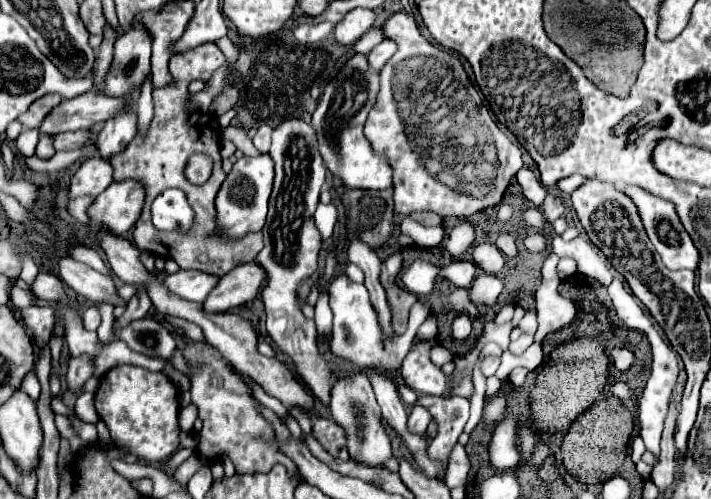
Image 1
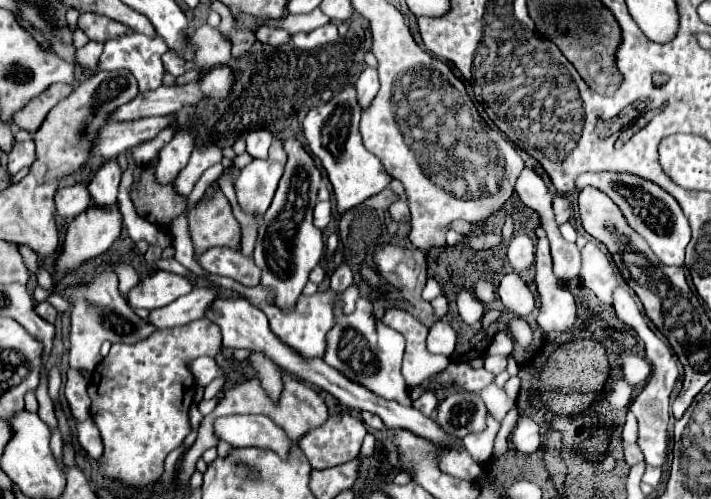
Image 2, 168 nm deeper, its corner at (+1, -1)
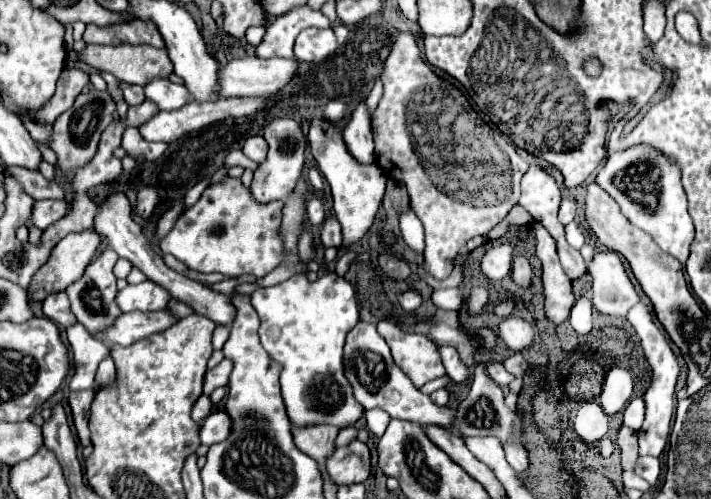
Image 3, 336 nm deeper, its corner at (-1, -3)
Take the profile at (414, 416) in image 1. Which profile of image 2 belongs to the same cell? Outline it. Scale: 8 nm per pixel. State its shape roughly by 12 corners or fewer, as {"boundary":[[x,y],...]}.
{"boundary":[[424,391],[414,407],[430,417],[438,407],[434,391]]}

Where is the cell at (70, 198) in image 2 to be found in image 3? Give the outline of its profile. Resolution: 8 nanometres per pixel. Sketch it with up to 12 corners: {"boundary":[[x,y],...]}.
{"boundary":[[44,199],[32,207],[32,223],[46,229],[70,209],[68,199]]}

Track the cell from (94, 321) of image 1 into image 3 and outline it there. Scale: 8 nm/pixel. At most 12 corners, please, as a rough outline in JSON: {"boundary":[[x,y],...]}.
{"boundary":[[108,247],[66,287],[88,333],[108,329],[116,305],[118,255]]}

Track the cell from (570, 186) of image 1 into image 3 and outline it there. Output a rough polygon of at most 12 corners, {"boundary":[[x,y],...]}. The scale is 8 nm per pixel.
{"boundary":[[644,145],[594,181],[634,227],[686,263],[694,239],[680,169]]}

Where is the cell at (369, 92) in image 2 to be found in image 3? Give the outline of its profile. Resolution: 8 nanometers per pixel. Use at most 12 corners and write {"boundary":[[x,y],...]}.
{"boundary":[[362,99],[344,129],[348,151],[360,163],[374,163],[370,113]]}

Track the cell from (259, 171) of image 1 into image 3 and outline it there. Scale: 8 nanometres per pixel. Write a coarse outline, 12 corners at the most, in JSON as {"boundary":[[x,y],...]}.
{"boundary":[[290,117],[264,137],[268,157],[254,171],[252,197],[286,199],[304,167],[306,139]]}

